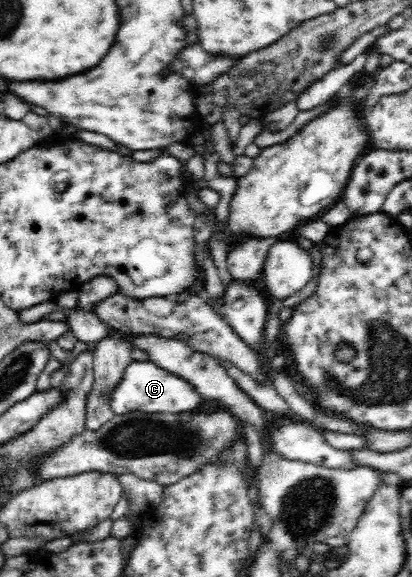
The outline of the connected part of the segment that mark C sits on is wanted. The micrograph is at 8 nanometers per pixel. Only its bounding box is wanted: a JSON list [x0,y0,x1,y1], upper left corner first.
[108,360,207,415]

